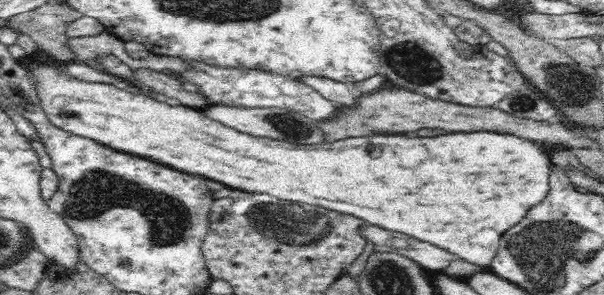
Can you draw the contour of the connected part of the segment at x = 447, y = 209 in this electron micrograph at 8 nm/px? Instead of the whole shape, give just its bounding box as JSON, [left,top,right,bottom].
[31,66,551,267]

